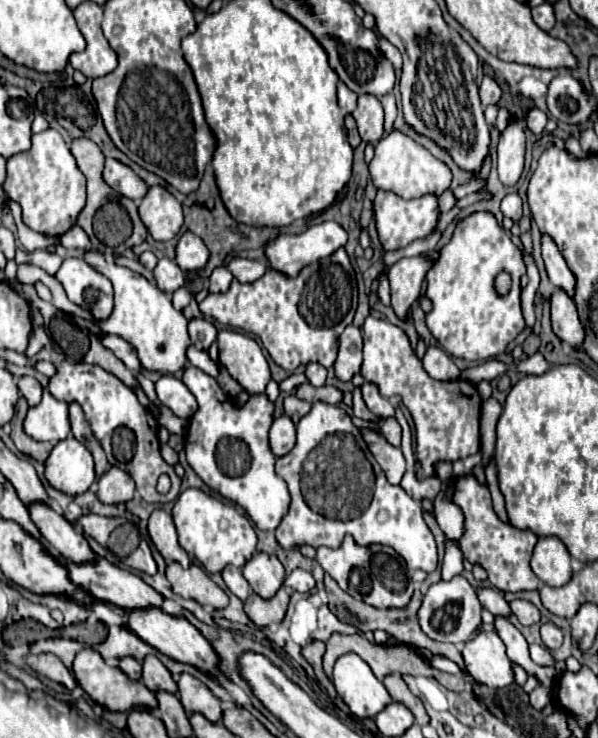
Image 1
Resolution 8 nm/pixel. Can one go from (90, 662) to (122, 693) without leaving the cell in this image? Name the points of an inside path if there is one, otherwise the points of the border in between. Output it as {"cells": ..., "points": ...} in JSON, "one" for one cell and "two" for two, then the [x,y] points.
{"cells":"one","points":[[106,677]]}

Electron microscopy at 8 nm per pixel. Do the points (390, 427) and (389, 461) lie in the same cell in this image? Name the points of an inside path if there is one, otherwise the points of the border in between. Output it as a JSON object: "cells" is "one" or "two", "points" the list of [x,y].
{"cells":"two","points":[[381,434],[386,438],[386,441],[388,441],[390,445],[400,448]]}

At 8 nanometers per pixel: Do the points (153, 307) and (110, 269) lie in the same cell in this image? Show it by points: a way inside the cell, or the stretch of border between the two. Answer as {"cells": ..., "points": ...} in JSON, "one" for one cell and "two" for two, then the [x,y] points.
{"cells":"one","points":[[146,292]]}

